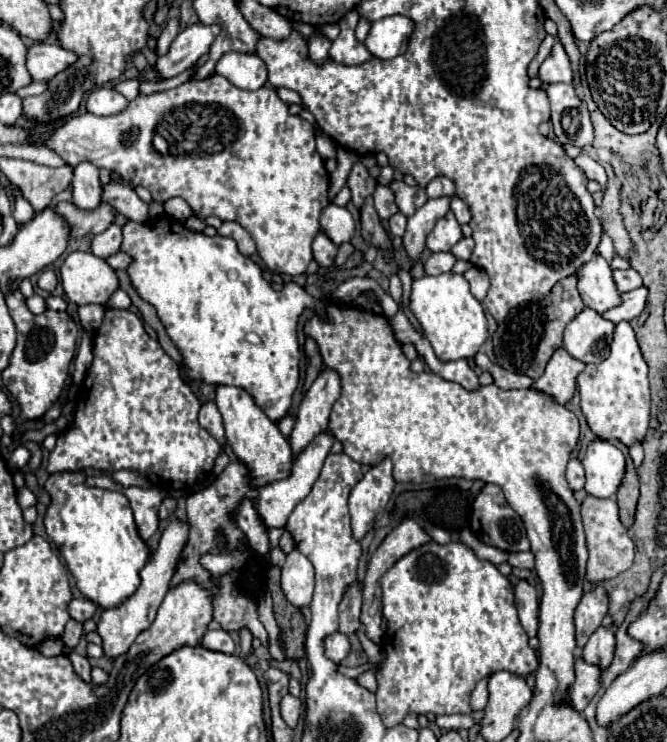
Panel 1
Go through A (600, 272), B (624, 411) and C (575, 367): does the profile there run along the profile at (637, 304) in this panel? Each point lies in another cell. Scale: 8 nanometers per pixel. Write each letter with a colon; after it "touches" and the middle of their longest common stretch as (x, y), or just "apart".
A: touches (613, 306)
B: touches (622, 320)
C: apart

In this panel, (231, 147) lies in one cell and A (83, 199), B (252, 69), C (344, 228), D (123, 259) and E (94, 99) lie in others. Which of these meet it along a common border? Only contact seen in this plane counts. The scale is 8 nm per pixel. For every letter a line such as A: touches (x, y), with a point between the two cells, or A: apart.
A: touches (88, 162)
B: touches (234, 84)
C: touches (320, 215)
D: apart
E: touches (109, 114)

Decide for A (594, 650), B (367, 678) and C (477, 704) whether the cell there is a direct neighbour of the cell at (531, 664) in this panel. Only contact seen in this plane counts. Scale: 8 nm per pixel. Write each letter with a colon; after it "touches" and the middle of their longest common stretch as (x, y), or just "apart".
A: apart
B: touches (375, 679)
C: touches (471, 692)

